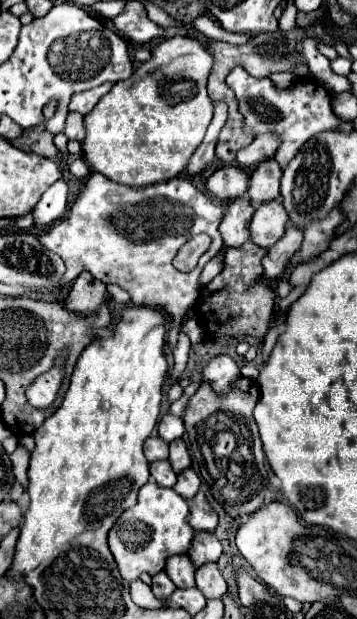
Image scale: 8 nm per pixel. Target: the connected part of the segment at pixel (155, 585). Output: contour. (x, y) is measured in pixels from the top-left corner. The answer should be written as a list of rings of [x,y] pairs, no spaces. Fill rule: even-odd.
[[[160,572],[160,574],[152,576],[152,590],[154,590],[154,596],[156,598],[168,600],[170,594],[176,590],[176,586],[170,582],[170,578],[168,578],[166,572]]]

